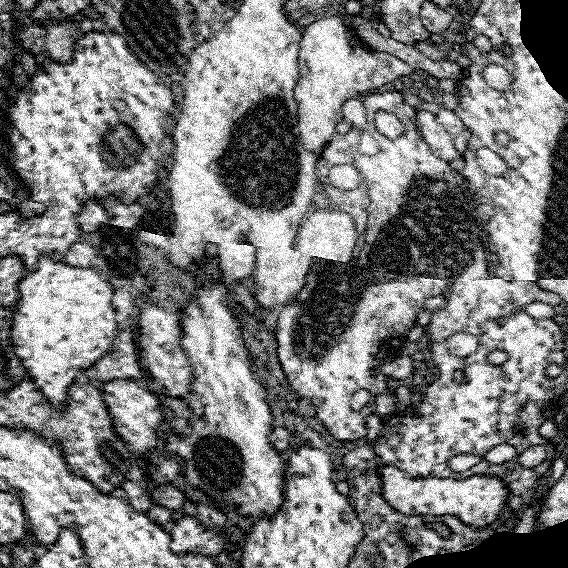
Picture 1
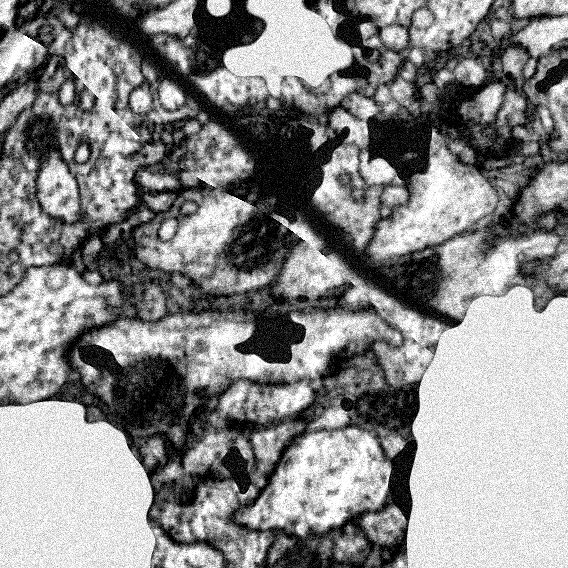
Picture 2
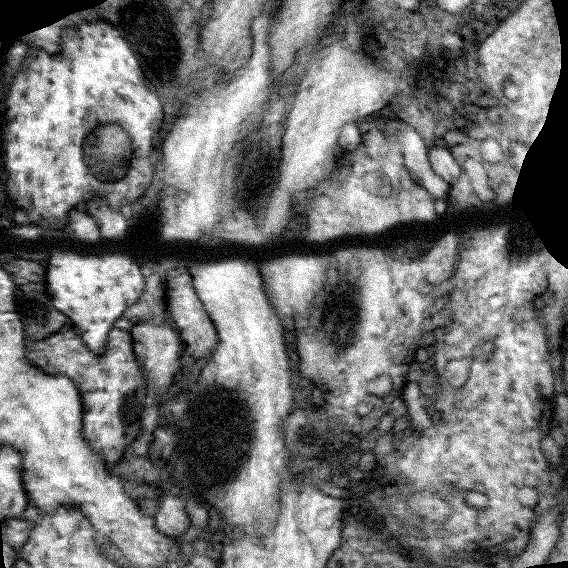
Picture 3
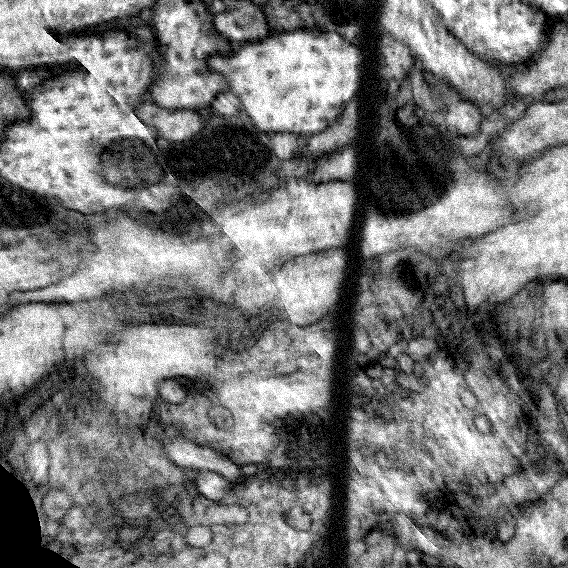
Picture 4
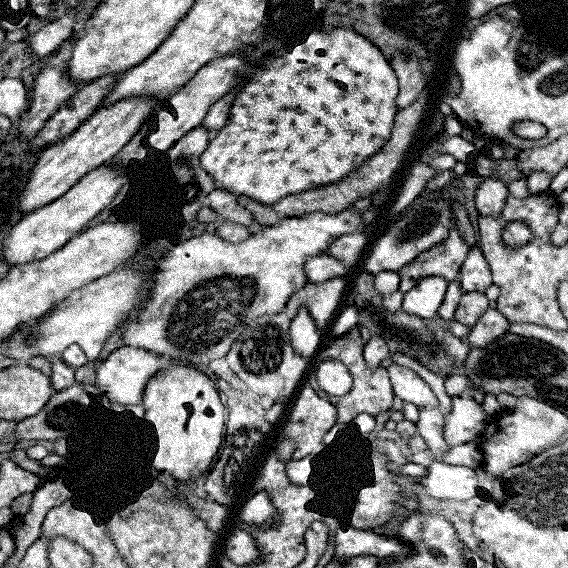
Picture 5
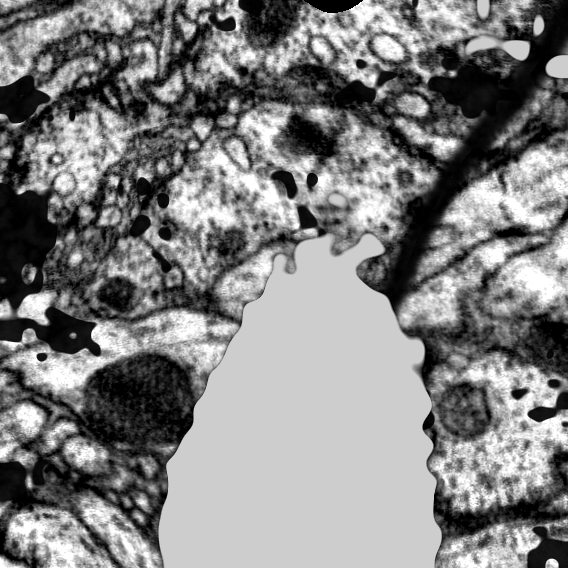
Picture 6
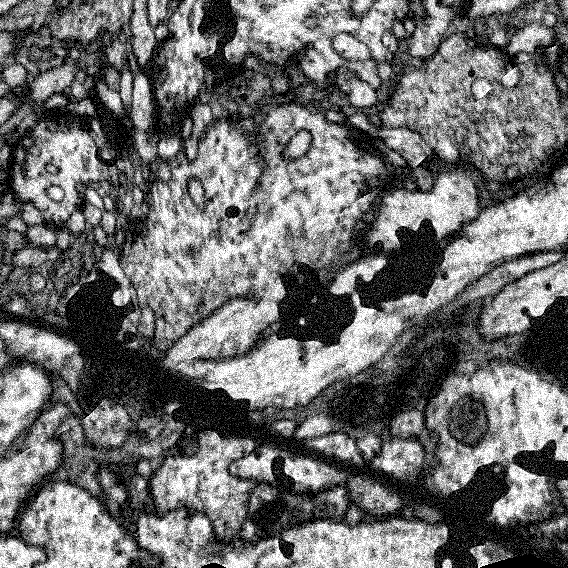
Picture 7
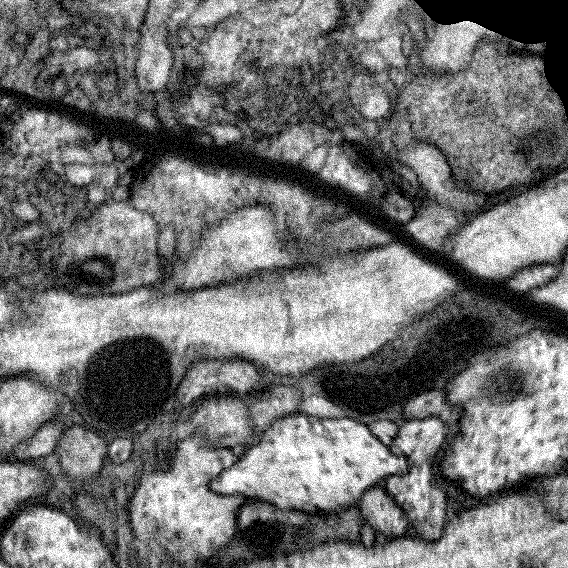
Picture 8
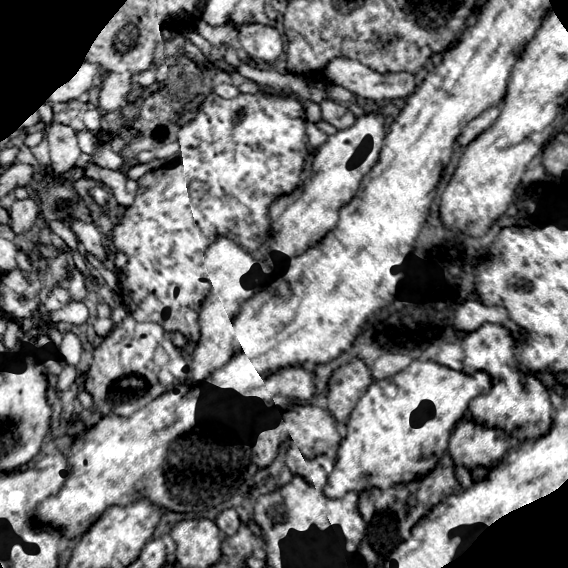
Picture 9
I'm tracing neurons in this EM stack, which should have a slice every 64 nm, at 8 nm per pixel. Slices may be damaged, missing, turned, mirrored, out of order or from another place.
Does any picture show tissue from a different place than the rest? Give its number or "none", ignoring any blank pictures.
5

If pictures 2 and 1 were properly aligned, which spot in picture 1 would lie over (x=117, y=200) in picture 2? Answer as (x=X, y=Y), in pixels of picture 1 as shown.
(x=400, y=442)

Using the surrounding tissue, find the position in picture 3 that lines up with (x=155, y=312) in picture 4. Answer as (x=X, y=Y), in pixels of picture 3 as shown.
(x=267, y=152)

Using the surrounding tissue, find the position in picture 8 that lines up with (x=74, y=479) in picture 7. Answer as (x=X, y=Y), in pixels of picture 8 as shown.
(x=51, y=504)

